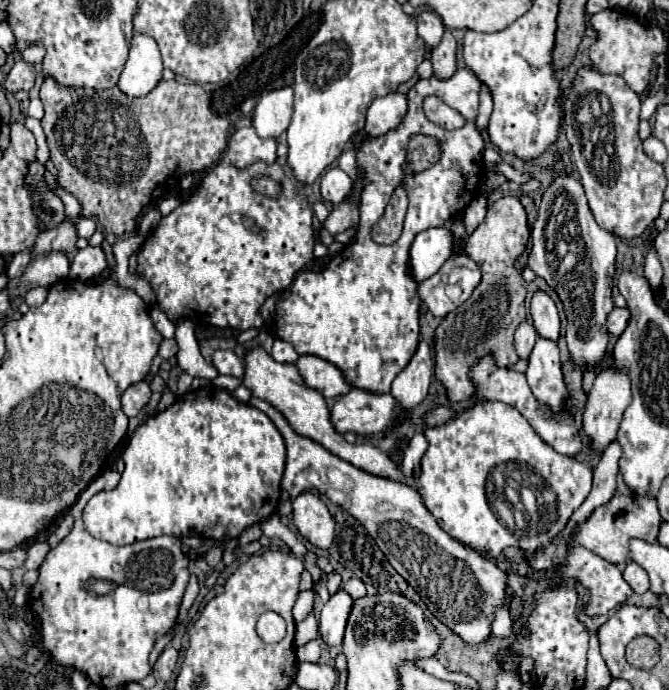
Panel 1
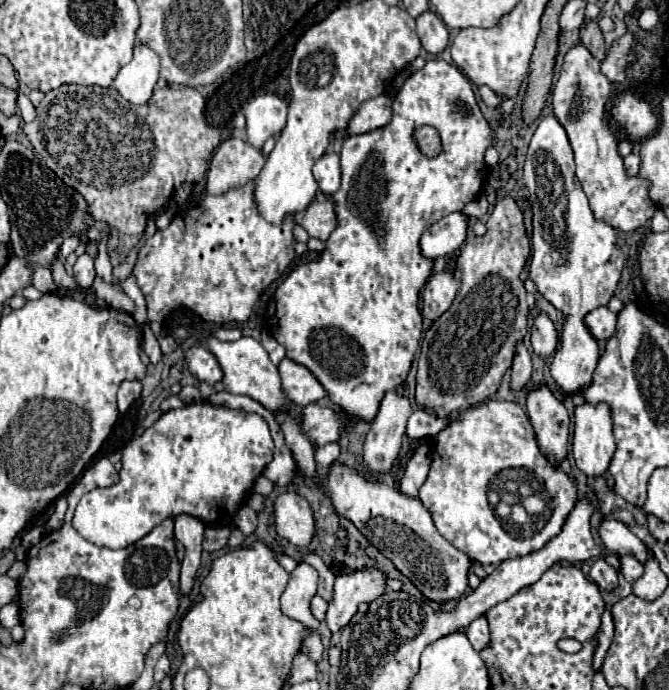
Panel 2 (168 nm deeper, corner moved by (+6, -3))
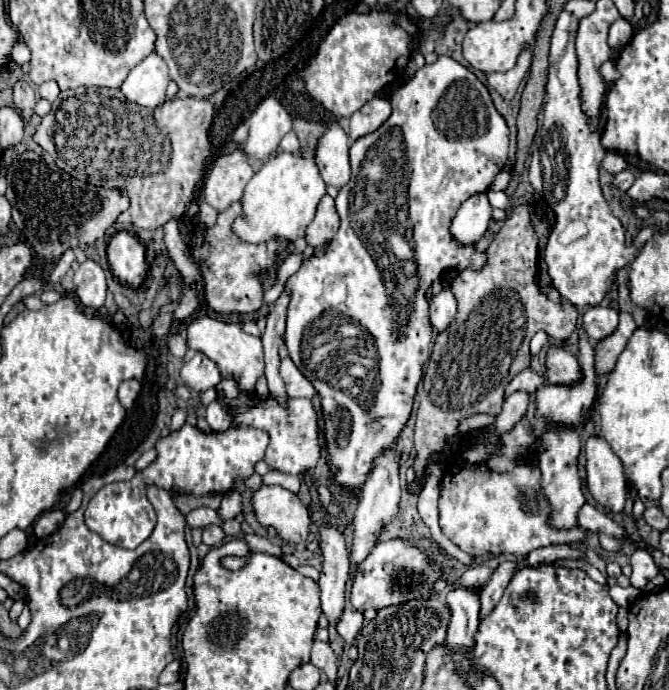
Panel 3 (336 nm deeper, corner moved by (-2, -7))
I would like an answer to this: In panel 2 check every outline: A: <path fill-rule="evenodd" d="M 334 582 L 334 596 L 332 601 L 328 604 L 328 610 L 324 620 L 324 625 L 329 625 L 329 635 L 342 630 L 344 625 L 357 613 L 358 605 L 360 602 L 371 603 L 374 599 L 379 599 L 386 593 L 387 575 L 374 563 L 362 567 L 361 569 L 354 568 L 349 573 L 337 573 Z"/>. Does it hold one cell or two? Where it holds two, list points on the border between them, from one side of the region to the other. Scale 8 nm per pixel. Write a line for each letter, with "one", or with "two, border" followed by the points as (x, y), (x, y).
A: one

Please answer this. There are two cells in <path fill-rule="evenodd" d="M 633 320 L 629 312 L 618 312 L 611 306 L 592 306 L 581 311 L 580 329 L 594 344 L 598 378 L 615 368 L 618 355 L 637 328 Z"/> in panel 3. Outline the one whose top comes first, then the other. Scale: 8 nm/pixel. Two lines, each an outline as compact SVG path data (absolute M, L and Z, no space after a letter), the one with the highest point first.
M592 306L581 311L580 329L592 344L609 338L618 327L618 311L611 306Z
M618 312L618 327L609 338L594 344L596 355L596 373L599 378L615 368L618 355L625 349L632 333L635 332L635 321L629 312Z

